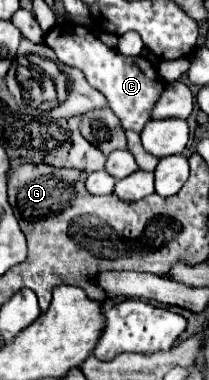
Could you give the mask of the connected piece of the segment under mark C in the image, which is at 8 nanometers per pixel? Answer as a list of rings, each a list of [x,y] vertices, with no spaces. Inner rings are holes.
[[[62,22],[56,24],[44,38],[44,42],[56,52],[56,58],[68,66],[80,68],[88,80],[88,84],[96,90],[100,90],[112,108],[112,112],[120,118],[124,130],[142,132],[146,122],[150,120],[150,110],[154,102],[158,100],[160,92],[164,90],[166,82],[158,76],[158,70],[148,58],[136,56],[126,58],[120,56],[120,52],[104,46],[94,32],[90,32],[86,26],[74,24],[74,22]]]

